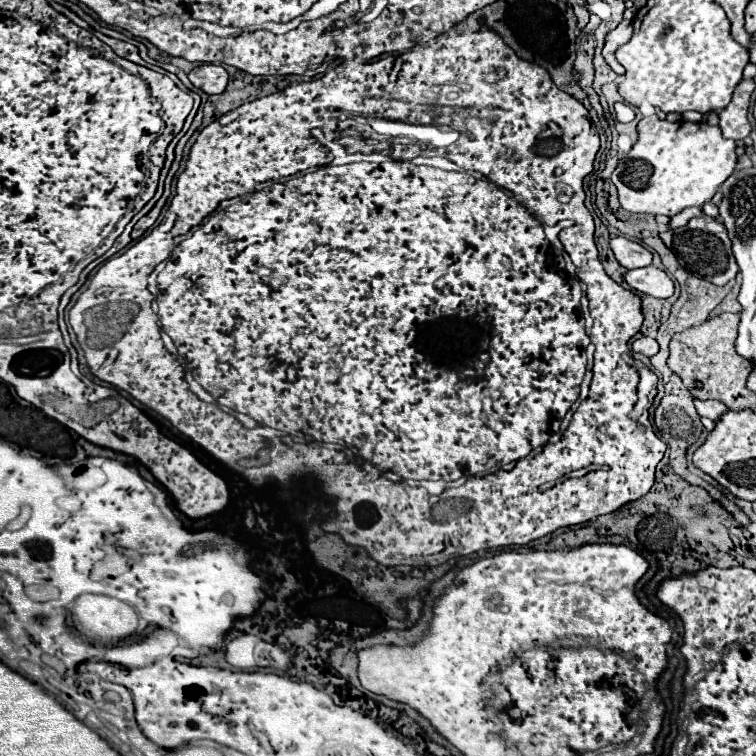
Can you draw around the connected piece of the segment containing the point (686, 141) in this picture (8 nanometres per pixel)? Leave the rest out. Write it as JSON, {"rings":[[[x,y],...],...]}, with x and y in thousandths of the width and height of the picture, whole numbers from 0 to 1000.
{"rings":[[[865,151],[844,161],[844,188],[817,214],[815,225],[810,228],[810,241],[817,249],[820,272],[828,280],[892,286],[910,272],[931,272],[934,267],[939,267],[942,259],[950,254],[950,249],[971,228],[974,214],[976,214],[974,188],[955,183],[952,167],[939,167],[934,161],[907,161],[907,159],[884,161],[884,159],[873,159]]]}

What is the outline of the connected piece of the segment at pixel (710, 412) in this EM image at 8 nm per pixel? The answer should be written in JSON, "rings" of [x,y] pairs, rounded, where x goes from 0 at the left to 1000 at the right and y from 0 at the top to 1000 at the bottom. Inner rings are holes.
{"rings":[[[921,529],[918,534],[921,534],[921,542],[923,542],[926,550],[934,550],[934,553],[939,553],[944,558],[950,558],[958,545],[963,545],[963,540],[950,529],[931,529],[931,532]]]}

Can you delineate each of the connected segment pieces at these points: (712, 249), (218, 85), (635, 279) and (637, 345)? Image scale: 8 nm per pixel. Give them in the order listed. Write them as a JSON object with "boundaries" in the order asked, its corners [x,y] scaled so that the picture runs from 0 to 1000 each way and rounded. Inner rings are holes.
{"boundaries":[[[[939,286],[915,288],[902,302],[889,302],[889,304],[873,307],[873,315],[892,333],[899,352],[907,354],[913,362],[918,362],[923,368],[931,368],[931,370],[937,370],[937,373],[942,373],[947,378],[958,378],[966,370],[971,370],[971,365],[976,360],[976,349],[971,344],[960,302],[958,302],[958,296],[952,291],[939,288]]],[[[265,85],[249,95],[251,108],[272,124],[294,124],[302,108],[302,98],[288,85]]],[[[868,352],[831,357],[825,362],[825,370],[831,373],[831,378],[836,384],[860,389],[865,394],[886,394],[892,389],[892,376],[889,376],[886,365],[878,357],[870,357]]],[[[854,444],[854,447],[844,447],[839,455],[836,455],[836,463],[839,466],[847,466],[852,471],[865,471],[870,466],[870,452],[862,447],[862,444]]]]}

